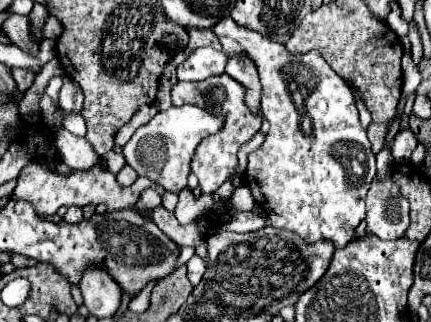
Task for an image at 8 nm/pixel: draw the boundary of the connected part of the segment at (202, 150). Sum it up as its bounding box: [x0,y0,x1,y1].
[172,75,262,195]

